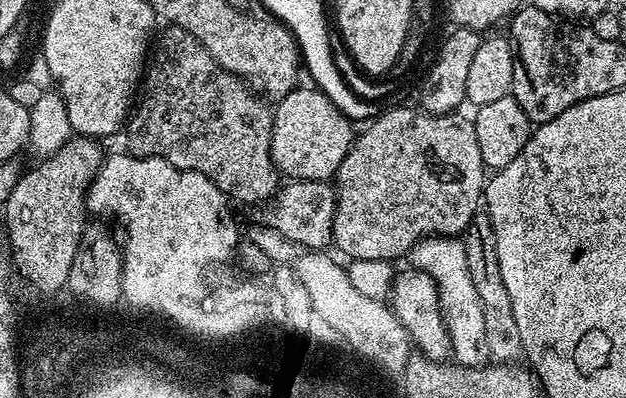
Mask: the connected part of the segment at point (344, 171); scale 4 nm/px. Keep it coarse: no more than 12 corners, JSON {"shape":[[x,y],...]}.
{"shape":[[370,123],[337,171],[332,247],[397,262],[460,237],[485,164],[415,172]]}

